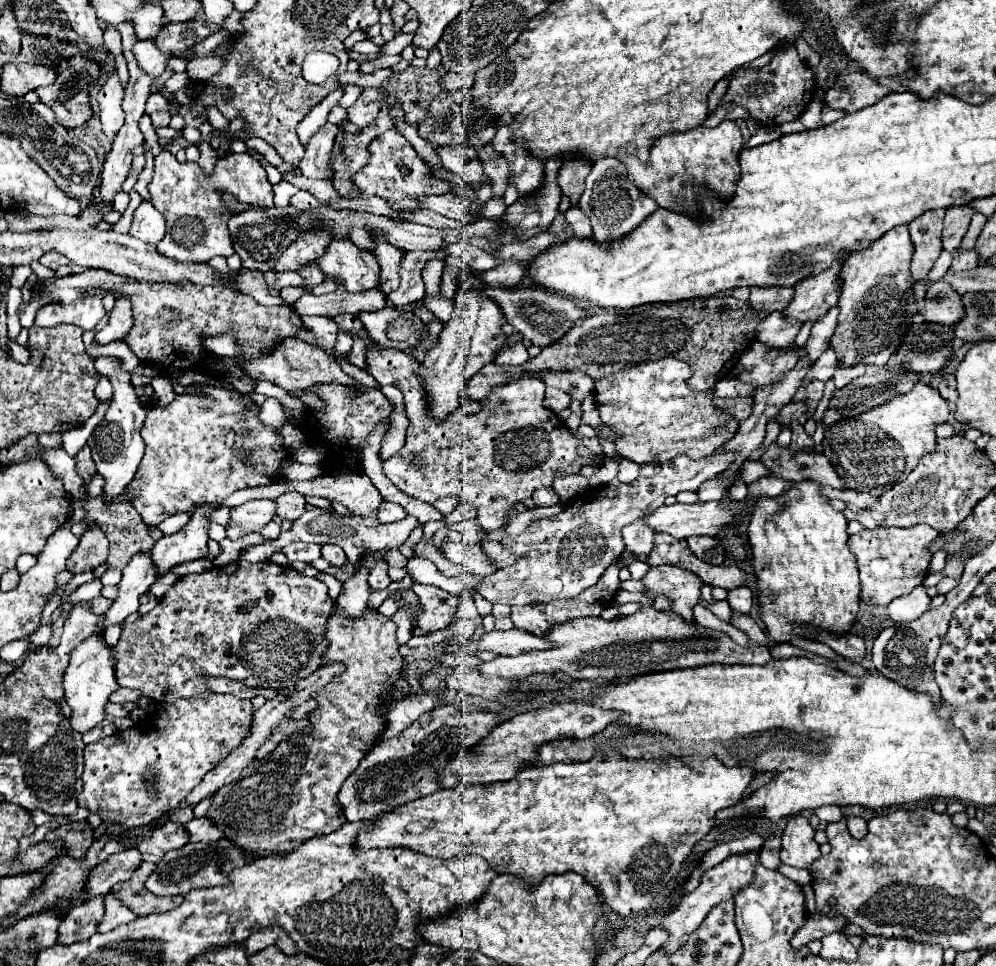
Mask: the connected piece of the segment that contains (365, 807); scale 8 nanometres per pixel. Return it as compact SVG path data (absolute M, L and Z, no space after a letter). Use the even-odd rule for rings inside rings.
M457 703L441 705L435 711L427 713L421 717L421 721L417 721L417 725L411 725L407 733L401 733L373 747L369 755L365 755L365 759L359 763L359 767L345 779L337 795L345 819L349 823L371 819L443 789L443 771L459 753L459 749L473 749L499 723L499 713L491 709L473 707L473 711L463 713Z

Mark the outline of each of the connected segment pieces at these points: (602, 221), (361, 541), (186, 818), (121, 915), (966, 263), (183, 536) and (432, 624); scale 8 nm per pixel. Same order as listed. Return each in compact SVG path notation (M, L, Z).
M601 157L593 163L593 169L585 179L585 191L579 199L579 205L591 217L593 235L597 241L629 233L629 229L635 229L657 209L657 201L627 179L627 167L617 157Z
M311 509L305 511L289 531L283 531L281 537L275 543L265 543L265 545L251 545L245 547L241 551L241 559L251 561L251 563L259 563L259 561L269 561L269 557L273 555L273 551L291 545L295 541L305 541L305 543L335 543L341 545L349 557L349 561L359 561L361 553L365 551L373 551L373 549L385 549L385 547L399 547L401 543L405 543L405 539L409 537L409 533L417 527L417 519L407 515L403 521L395 521L395 523L385 523L385 525L377 525L377 527L365 527L361 523L357 523L353 517L343 517L333 509Z
M186 806L183 809L174 812L171 815L170 820L175 823L181 823L181 825L185 825L194 818L193 809L194 806Z
M107 893L107 897L105 897L105 917L103 917L103 923L97 931L107 933L107 931L113 931L117 925L131 923L135 919L139 919L137 913L133 913L129 907L125 907L121 901L117 901L111 893Z
M957 247L953 253L953 263L951 263L951 269L973 269L979 265L979 255L977 255L977 249L961 249Z
M215 507L195 509L189 523L181 531L173 535L165 535L153 545L151 555L159 569L159 575L167 573L177 563L207 557L207 541L209 541L207 529L211 523L209 517L215 511L217 511Z
M415 583L413 591L423 605L423 611L417 617L417 627L421 631L431 635L431 633L447 627L453 621L453 617L457 613L457 601L459 601L455 595L439 589L439 587L421 585L421 583Z

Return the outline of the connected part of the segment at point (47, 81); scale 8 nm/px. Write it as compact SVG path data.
M9 63L1 73L1 89L11 95L25 95L41 85L51 85L57 79L53 63Z

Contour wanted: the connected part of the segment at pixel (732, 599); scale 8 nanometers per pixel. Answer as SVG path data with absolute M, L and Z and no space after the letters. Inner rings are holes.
M749 587L733 589L733 591L729 591L727 601L729 601L733 611L737 611L737 613L749 613L751 607L753 607L753 591Z

